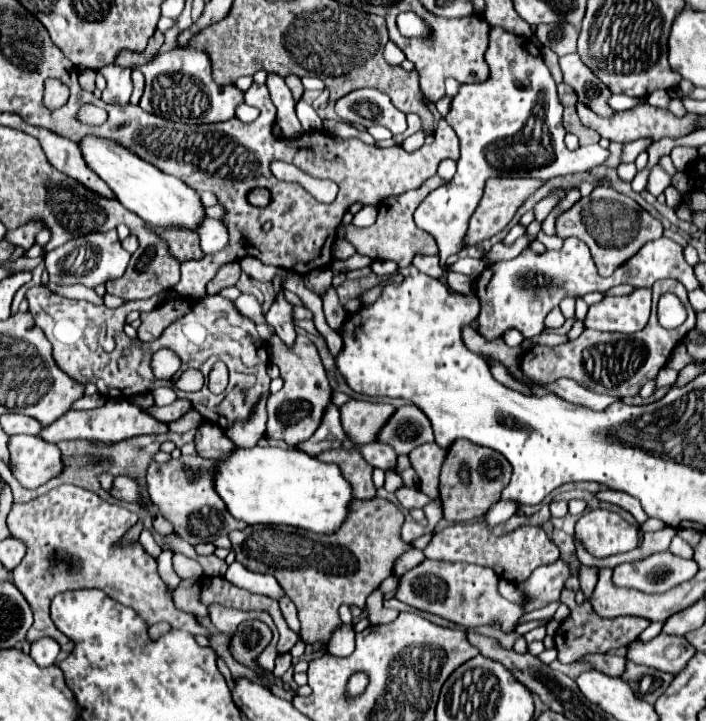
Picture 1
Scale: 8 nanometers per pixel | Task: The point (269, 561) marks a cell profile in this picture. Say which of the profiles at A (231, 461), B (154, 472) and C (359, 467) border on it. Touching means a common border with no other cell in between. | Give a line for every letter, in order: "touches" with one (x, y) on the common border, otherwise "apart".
A: touches (306, 528)
B: touches (237, 529)
C: touches (364, 499)

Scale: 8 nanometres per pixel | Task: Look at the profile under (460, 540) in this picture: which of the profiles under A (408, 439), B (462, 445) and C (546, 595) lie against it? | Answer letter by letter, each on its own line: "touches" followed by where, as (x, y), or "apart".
A: apart
B: touches (468, 520)
C: touches (534, 570)

